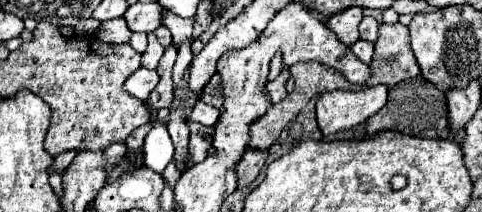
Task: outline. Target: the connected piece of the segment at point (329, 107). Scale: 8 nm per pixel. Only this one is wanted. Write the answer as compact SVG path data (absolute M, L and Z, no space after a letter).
M367 86L363 90L331 90L317 96L317 124L323 136L351 130L363 124L387 102L387 86Z

